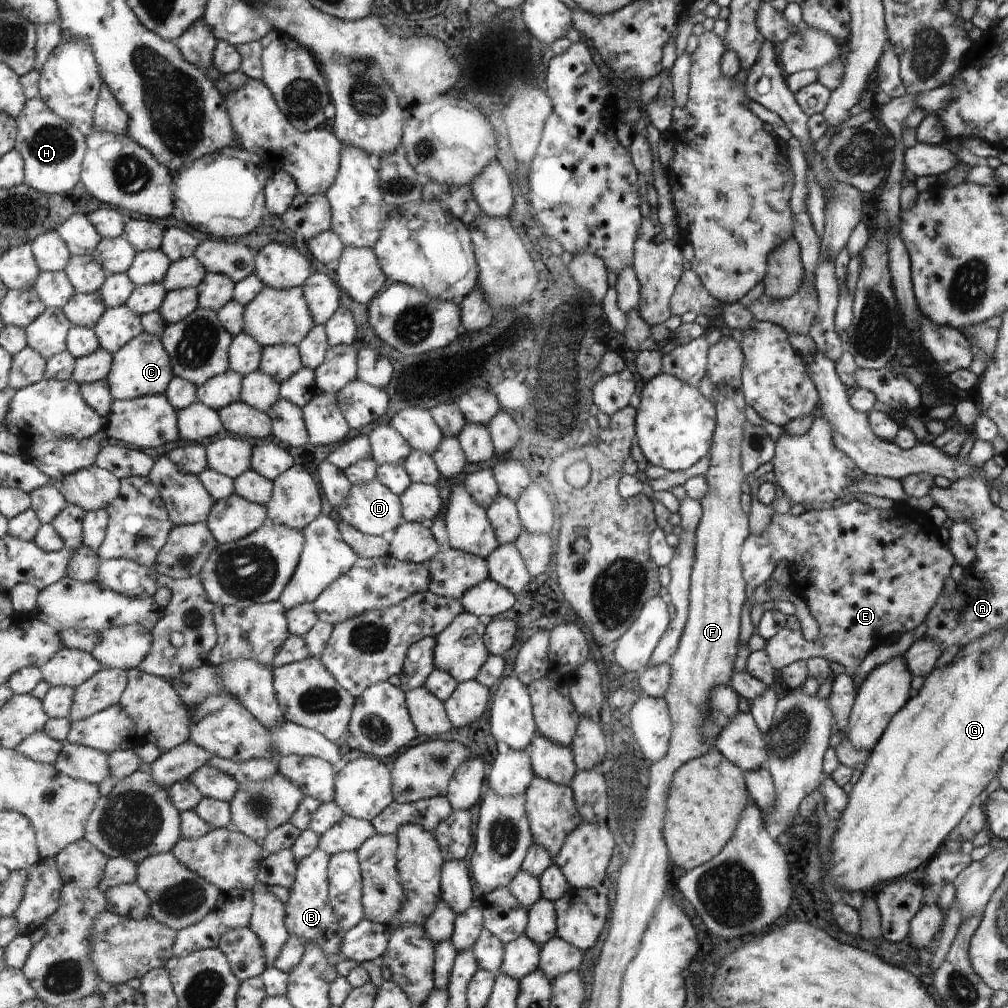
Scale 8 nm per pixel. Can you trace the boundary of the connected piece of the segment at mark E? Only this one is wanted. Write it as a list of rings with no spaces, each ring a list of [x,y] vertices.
[[[855,501],[850,502],[850,504],[842,504],[839,508],[824,509],[822,511],[806,511],[800,516],[793,516],[790,512],[787,514],[775,513],[772,516],[772,522],[768,524],[767,531],[764,531],[760,536],[758,536],[758,534],[750,534],[749,539],[745,541],[744,551],[741,553],[740,559],[741,564],[744,566],[744,580],[748,582],[749,590],[754,592],[758,586],[762,586],[762,584],[768,582],[778,563],[786,560],[786,562],[789,563],[790,573],[793,577],[791,588],[801,594],[809,604],[813,617],[820,627],[818,639],[815,642],[806,641],[802,634],[798,618],[795,615],[788,616],[785,626],[766,642],[765,652],[768,654],[770,663],[774,666],[774,669],[782,670],[794,662],[807,661],[813,656],[820,656],[828,662],[836,662],[840,664],[840,666],[844,666],[844,668],[846,668],[845,674],[853,680],[858,674],[858,670],[862,668],[864,659],[868,656],[872,648],[875,647],[876,639],[885,642],[895,634],[902,636],[906,634],[906,632],[910,632],[910,630],[914,630],[914,628],[920,626],[927,618],[929,612],[936,606],[938,599],[940,599],[940,592],[942,592],[942,588],[944,588],[944,580],[948,578],[950,566],[954,564],[954,554],[953,552],[948,552],[946,546],[942,544],[942,538],[940,538],[940,532],[938,532],[938,530],[940,530],[940,527],[934,524],[934,520],[930,518],[928,511],[917,511],[909,508],[906,503],[896,508],[890,508],[890,510],[879,510]]]

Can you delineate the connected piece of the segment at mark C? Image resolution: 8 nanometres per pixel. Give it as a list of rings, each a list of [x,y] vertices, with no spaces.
[[[144,331],[115,354],[113,371],[108,379],[114,398],[134,400],[148,395],[166,394],[175,378],[173,357],[166,350],[165,340]]]

